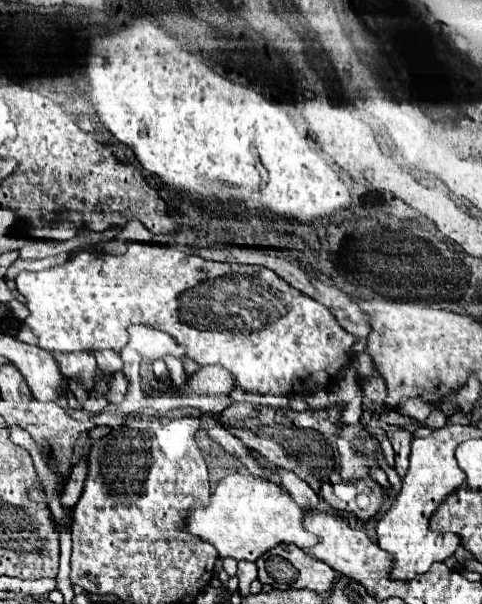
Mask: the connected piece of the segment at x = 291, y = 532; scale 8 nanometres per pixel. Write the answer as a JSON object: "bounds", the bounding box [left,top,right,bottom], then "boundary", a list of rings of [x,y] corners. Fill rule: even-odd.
{"bounds":[185,473,315,561],"boundary":[[[233,473],[217,483],[207,505],[195,501],[187,513],[185,531],[215,545],[219,557],[255,561],[277,543],[293,543],[297,547],[315,545],[315,535],[303,529],[301,517],[303,509],[277,483],[255,475]]]}

